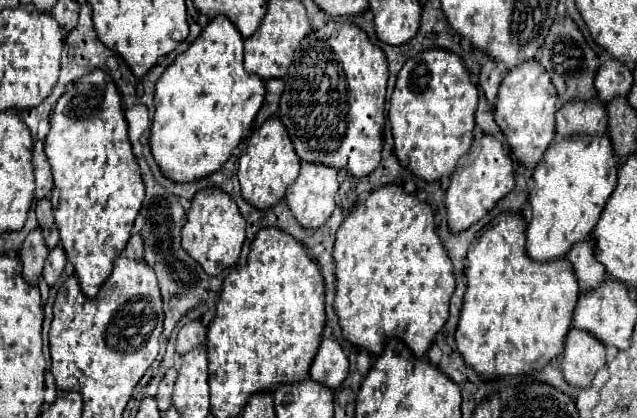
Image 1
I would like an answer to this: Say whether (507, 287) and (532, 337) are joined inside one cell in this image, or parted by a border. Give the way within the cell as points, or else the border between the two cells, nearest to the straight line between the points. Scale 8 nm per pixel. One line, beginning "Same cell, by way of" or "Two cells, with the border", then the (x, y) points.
Same cell, by way of (510, 307), (513, 327)

